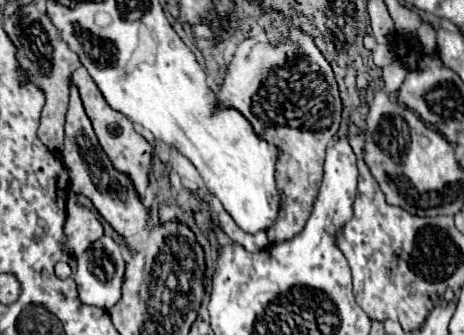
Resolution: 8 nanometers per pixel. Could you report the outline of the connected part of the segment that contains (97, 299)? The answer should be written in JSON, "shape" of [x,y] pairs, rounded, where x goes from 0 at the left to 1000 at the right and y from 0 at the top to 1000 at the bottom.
{"shape":[[[220,707],[211,713],[211,725],[198,725],[168,773],[168,809],[164,809],[164,851],[168,851],[168,881],[177,893],[177,904],[185,910],[207,910],[220,922],[237,922],[263,875],[263,845],[267,845],[267,767],[259,749],[259,731],[237,713],[237,707]]]}

